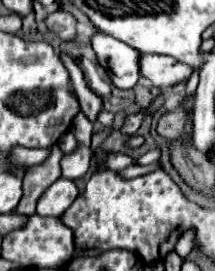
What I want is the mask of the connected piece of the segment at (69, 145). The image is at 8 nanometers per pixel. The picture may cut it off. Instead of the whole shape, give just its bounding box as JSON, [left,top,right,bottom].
[58,131,78,155]

